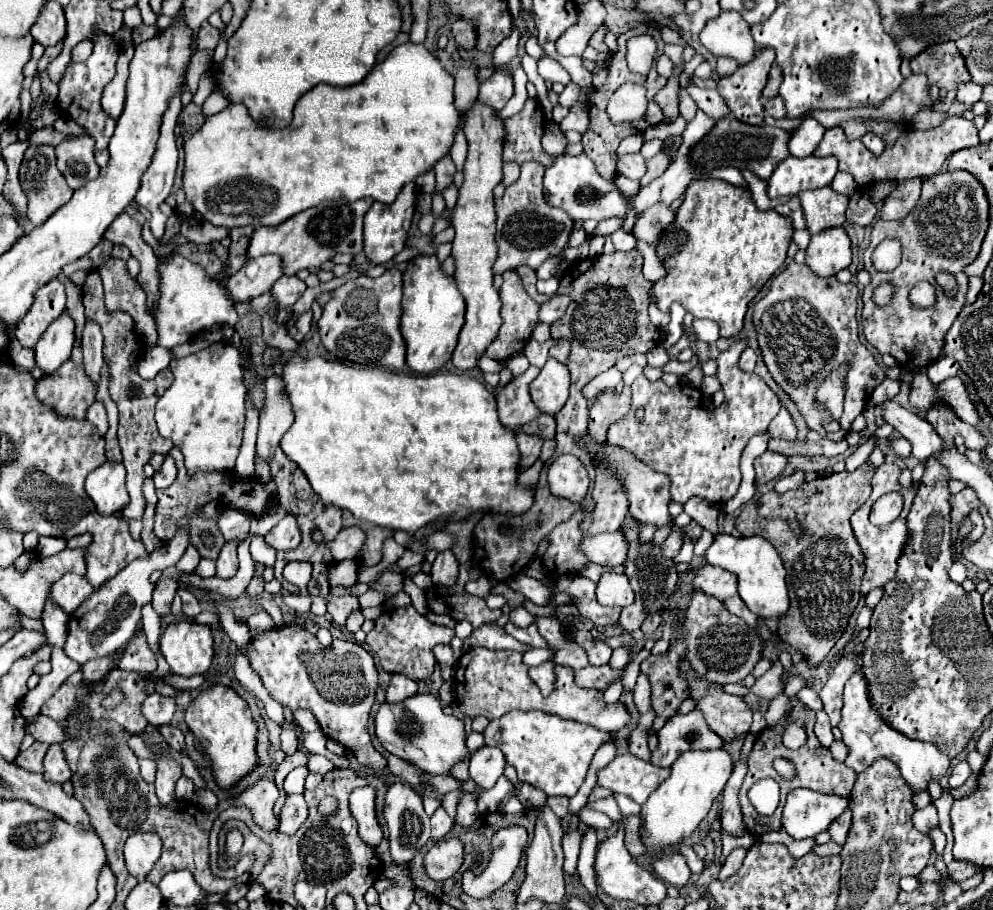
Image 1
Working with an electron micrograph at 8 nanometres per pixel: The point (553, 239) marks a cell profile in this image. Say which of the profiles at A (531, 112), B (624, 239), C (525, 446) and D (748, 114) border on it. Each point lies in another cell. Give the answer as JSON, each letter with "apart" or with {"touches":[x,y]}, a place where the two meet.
{"A":{"touches":[535,161]},"B":"apart","C":"apart","D":"apart"}

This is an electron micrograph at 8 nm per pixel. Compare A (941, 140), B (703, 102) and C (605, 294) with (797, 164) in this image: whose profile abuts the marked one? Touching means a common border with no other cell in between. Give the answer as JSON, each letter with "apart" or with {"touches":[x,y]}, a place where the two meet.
{"A":{"touches":[829,155]},"B":"apart","C":"apart"}

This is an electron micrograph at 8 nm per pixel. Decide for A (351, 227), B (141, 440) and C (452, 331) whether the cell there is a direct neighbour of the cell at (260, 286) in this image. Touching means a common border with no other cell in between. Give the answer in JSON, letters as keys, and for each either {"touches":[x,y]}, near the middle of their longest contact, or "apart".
{"A":{"touches":[267,254]},"B":"apart","C":"apart"}

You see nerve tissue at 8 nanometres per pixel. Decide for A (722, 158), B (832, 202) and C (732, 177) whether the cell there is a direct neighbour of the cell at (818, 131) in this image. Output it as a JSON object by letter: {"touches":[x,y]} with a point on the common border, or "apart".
{"A":{"touches":[787,143]},"B":"apart","C":"apart"}

